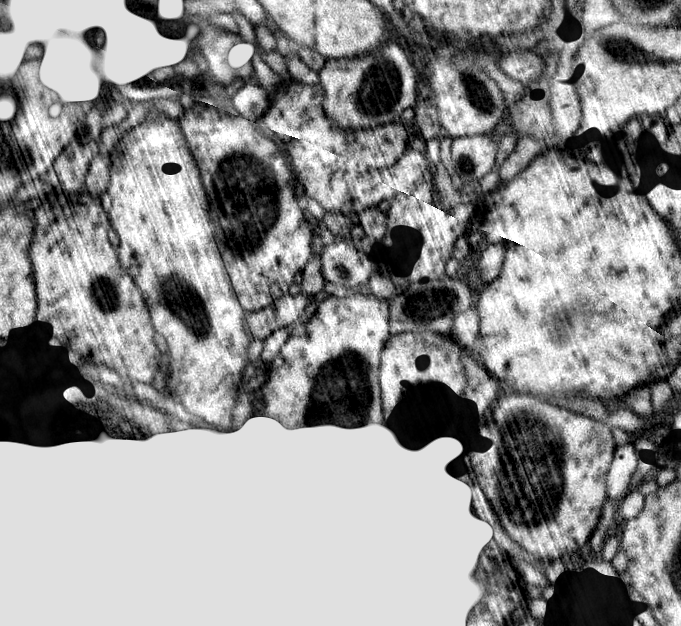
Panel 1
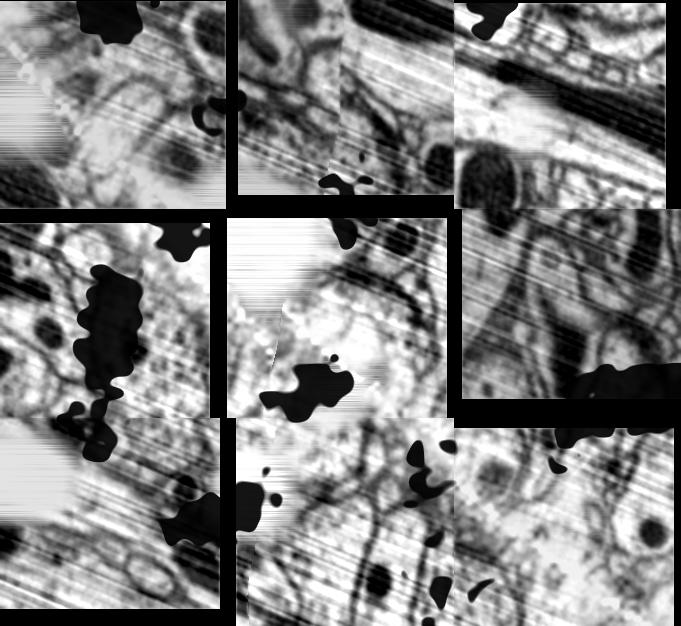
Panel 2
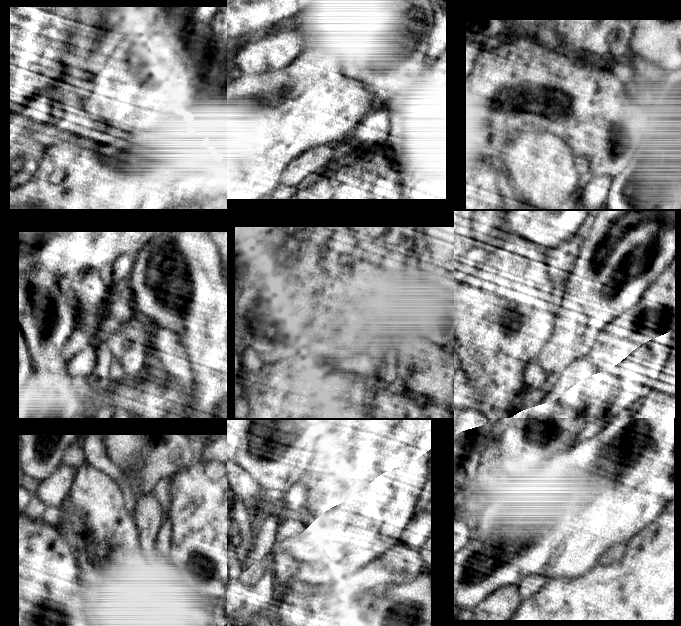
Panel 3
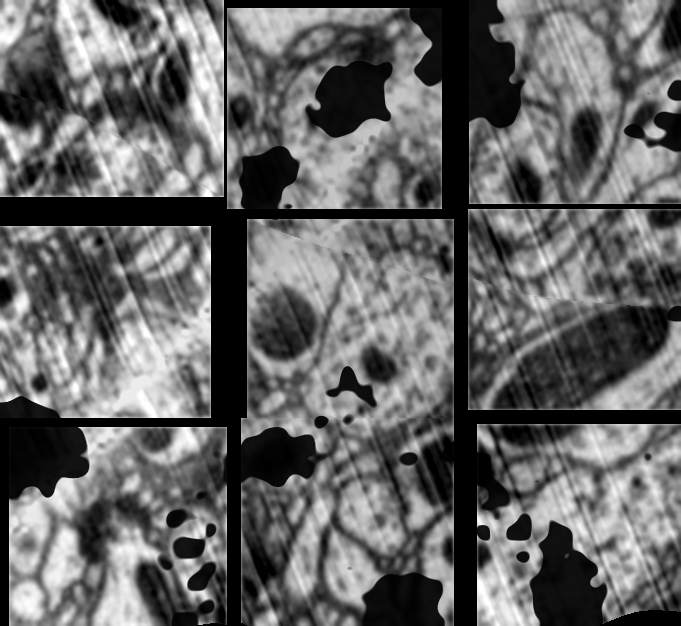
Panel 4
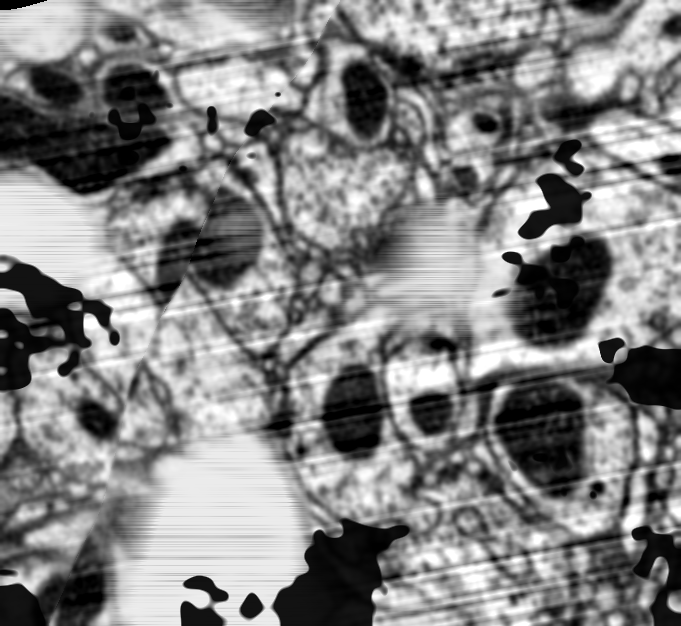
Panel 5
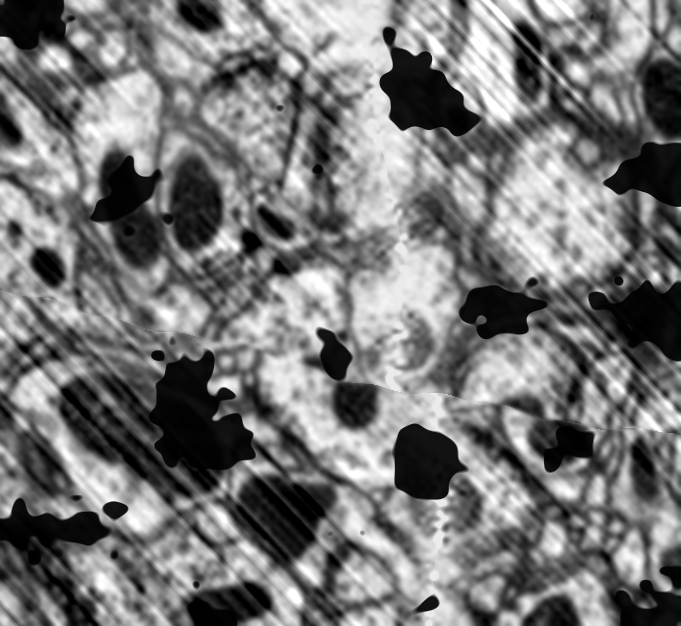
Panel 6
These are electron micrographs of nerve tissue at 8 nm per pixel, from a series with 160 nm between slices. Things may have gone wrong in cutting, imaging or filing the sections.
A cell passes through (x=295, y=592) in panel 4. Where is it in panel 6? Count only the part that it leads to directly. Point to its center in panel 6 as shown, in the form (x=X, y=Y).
(x=304, y=517)

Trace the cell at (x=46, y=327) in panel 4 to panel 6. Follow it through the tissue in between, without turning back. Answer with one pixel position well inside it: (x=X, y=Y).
(x=618, y=370)

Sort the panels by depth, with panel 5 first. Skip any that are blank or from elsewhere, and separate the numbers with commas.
5, 1, 6, 4, 3, 2

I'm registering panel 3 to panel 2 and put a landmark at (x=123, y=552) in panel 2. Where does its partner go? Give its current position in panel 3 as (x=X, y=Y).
(x=535, y=573)

